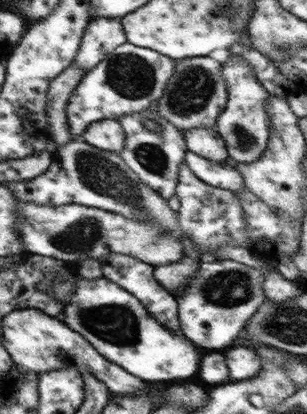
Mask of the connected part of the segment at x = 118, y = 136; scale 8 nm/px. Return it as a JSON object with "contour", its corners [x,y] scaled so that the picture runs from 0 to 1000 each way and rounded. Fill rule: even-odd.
{"contour":[[[336,287],[319,295],[293,297],[280,321],[264,326],[270,341],[283,348],[303,348],[336,365],[368,365],[394,370],[407,355],[410,316],[381,287]]]}

